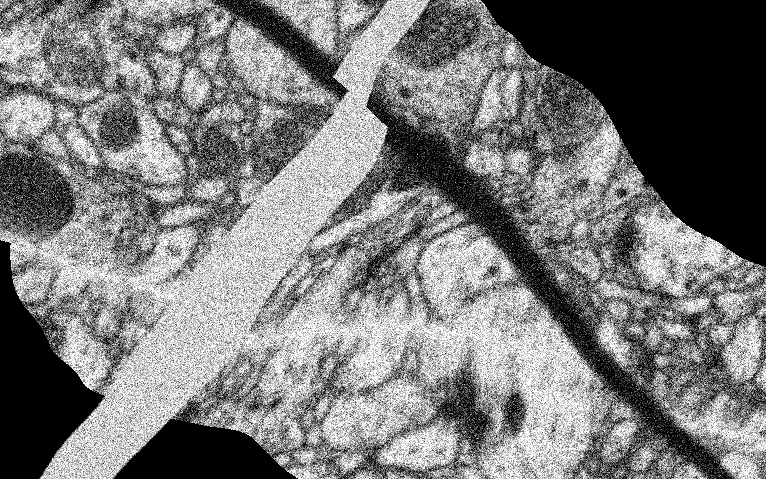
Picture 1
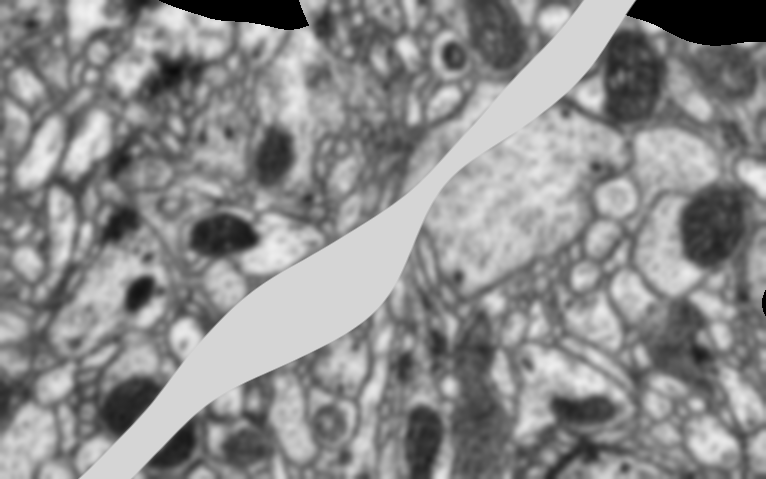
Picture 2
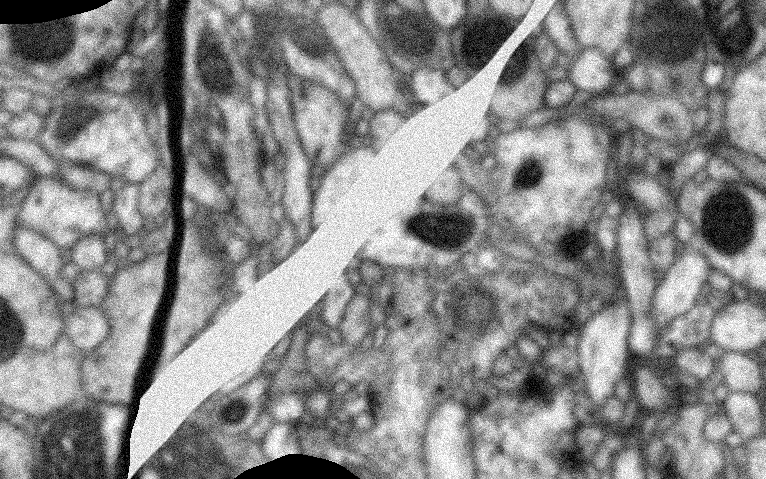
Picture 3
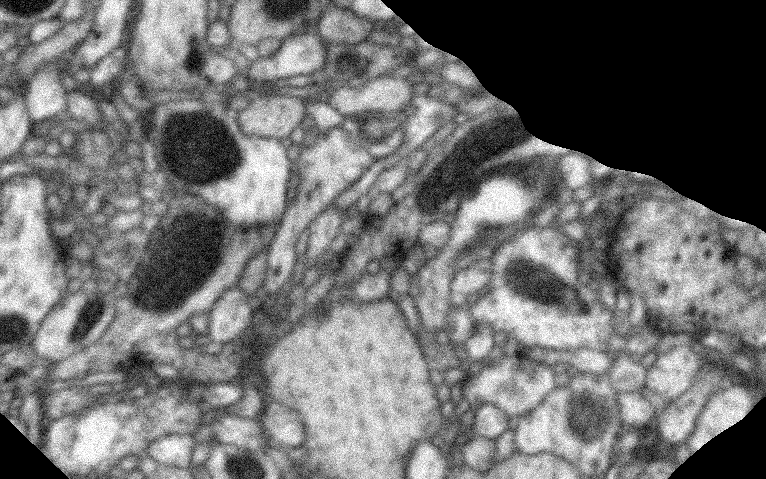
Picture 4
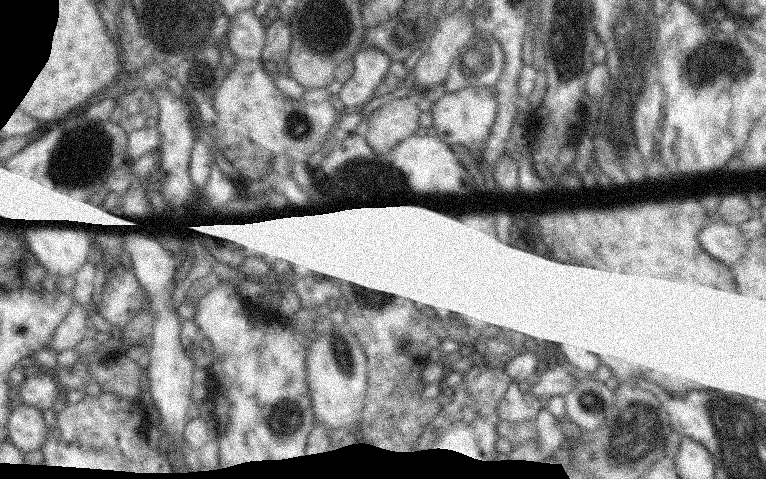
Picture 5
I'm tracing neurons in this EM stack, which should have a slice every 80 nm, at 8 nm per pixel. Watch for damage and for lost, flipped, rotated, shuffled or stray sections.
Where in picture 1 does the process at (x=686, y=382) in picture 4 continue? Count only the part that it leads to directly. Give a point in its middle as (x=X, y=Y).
(x=24, y=114)

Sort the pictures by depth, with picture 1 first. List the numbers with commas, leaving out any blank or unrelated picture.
1, 3, 2, 5, 4

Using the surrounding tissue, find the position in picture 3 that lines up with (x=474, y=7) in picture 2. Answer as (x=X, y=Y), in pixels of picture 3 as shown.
(x=209, y=471)

